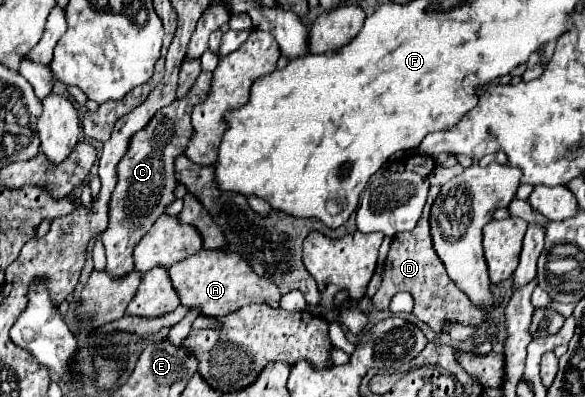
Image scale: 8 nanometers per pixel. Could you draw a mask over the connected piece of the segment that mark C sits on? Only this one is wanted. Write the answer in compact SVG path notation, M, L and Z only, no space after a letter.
M200 73L194 81L190 93L184 99L170 103L168 107L160 109L156 117L132 137L132 145L128 149L128 157L120 161L118 169L118 185L112 193L110 201L110 225L102 233L102 243L106 249L106 271L110 277L120 279L132 271L132 249L136 241L154 225L154 221L164 213L164 207L174 201L174 165L172 161L184 153L184 145L188 145L188 137L192 137L192 123L190 113L196 101L204 99L210 89L212 73Z

